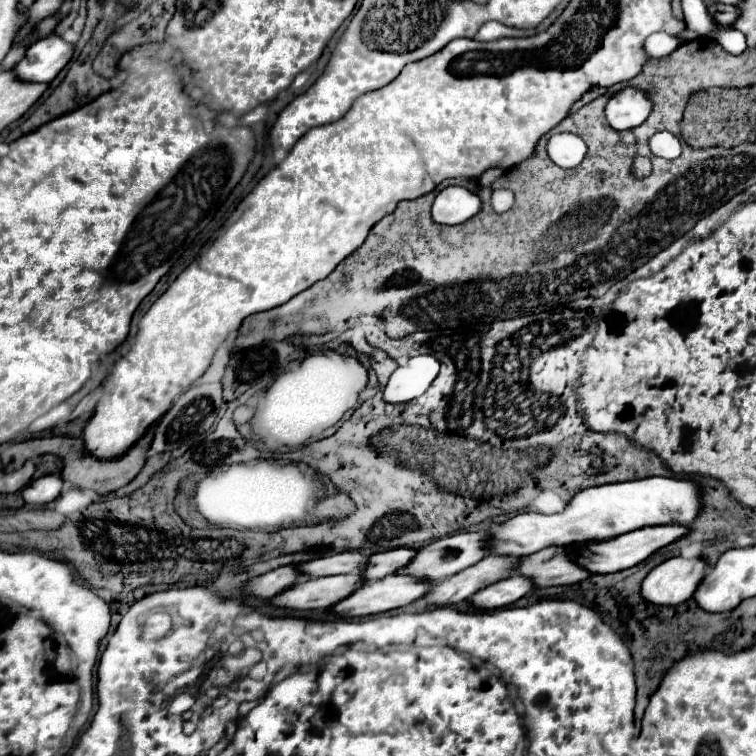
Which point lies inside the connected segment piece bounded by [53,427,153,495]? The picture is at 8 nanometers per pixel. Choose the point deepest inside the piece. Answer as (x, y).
(82, 471)

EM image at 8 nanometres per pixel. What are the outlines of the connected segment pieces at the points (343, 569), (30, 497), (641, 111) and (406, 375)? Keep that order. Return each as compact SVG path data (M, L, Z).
M347 551L347 553L337 553L337 555L299 563L299 569L303 569L307 577L323 577L323 575L339 575L339 573L359 573L359 567L365 563L367 563L365 555Z
M57 475L35 479L29 487L23 489L23 499L27 505L47 505L59 497L61 485L63 481Z
M623 89L607 103L607 121L613 129L623 131L641 125L651 113L651 95L639 89Z
M433 355L411 357L405 365L399 365L385 387L385 401L403 403L425 393L439 373L439 361Z

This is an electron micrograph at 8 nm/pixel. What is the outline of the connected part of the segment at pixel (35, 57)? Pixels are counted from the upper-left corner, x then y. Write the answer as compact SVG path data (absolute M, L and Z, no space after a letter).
M51 33L33 43L13 71L23 81L51 83L57 77L57 73L69 63L71 55L73 45L57 33Z

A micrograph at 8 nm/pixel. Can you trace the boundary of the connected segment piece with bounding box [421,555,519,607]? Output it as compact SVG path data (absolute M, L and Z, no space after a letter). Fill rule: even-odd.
M487 555L483 561L455 573L455 577L449 577L445 581L439 581L431 585L431 593L421 597L431 607L445 607L455 605L471 597L471 593L477 593L479 589L501 581L509 577L517 567L517 557L499 557L499 555Z

